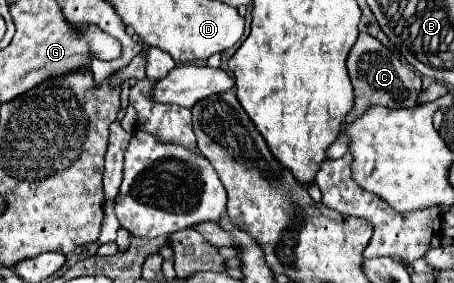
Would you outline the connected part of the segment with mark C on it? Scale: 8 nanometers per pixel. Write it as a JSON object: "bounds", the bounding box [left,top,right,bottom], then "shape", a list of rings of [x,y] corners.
{"bounds":[344,32,422,122],"shape":[[[360,32],[356,44],[352,46],[348,54],[346,68],[350,74],[356,98],[344,122],[354,122],[372,104],[380,104],[386,108],[416,108],[418,106],[418,96],[422,92],[422,78],[414,70],[410,70],[406,64],[402,64],[402,60],[396,54],[390,54],[390,50],[382,42],[378,42],[374,36]]]}

